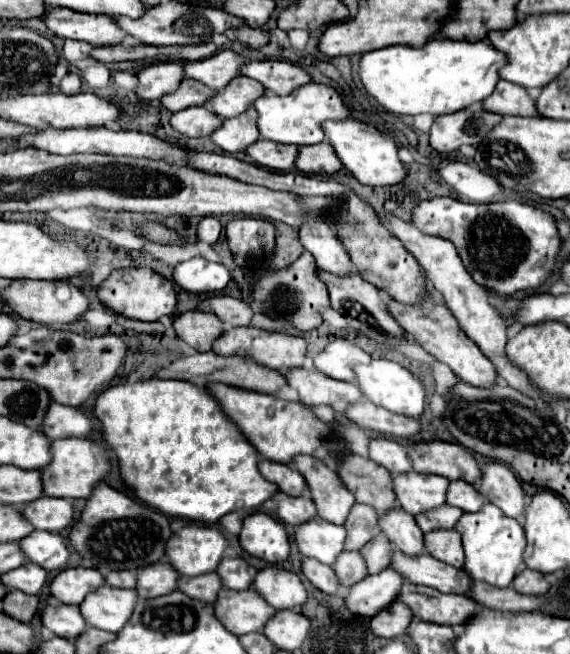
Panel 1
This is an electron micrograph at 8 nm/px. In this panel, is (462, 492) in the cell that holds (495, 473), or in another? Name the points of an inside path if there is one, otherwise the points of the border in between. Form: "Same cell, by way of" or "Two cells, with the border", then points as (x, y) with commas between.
Two cells, with the border (477, 485), (478, 490), (484, 496), (486, 496), (488, 502)

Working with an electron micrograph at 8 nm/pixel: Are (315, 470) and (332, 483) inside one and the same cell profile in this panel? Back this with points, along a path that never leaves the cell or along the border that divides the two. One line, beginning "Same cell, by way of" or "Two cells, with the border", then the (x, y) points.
Same cell, by way of (320, 479)

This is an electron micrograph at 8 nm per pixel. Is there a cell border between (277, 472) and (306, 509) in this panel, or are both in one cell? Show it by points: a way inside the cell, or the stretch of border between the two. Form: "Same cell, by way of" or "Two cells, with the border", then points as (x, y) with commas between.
Two cells, with the border (279, 491), (282, 491), (284, 494), (293, 497), (300, 497), (305, 494), (308, 494)

